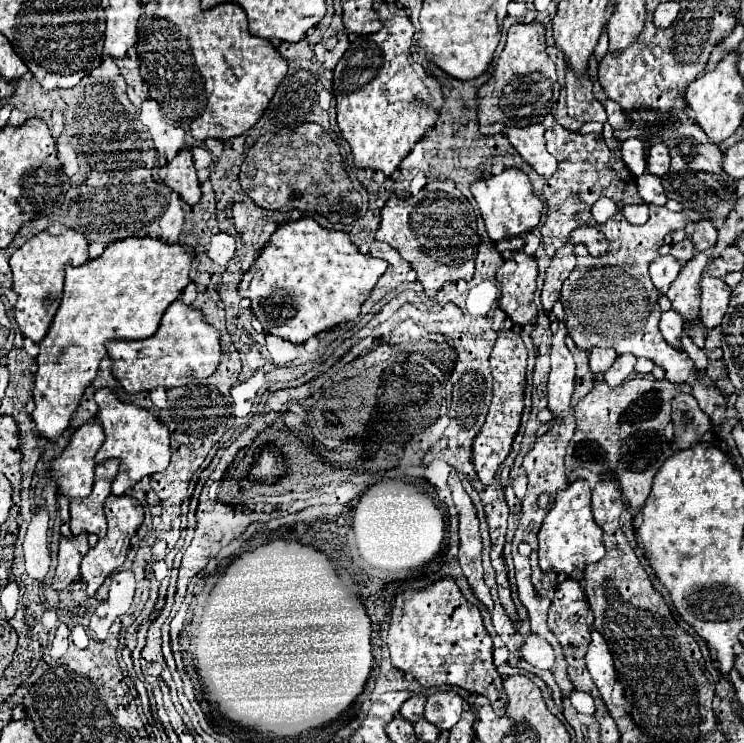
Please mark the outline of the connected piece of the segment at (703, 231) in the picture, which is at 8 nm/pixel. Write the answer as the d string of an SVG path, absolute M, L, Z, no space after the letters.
M707 219L697 221L695 223L695 231L691 235L691 241L693 241L697 251L707 251L717 243L717 229Z

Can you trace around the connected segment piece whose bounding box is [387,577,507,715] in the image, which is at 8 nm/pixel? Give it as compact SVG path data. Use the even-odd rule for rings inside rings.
M451 577L433 585L397 595L389 621L389 651L393 667L411 673L423 687L457 685L485 695L497 715L505 713L507 695L501 675L493 665L493 641L483 627L481 613L471 605Z

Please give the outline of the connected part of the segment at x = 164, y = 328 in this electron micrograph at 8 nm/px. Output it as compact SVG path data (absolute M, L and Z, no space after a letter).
M173 301L155 335L143 341L109 341L107 353L113 359L113 375L127 393L153 391L157 387L173 389L195 379L207 379L215 373L221 361L219 331L209 325L199 309L193 309L181 301Z

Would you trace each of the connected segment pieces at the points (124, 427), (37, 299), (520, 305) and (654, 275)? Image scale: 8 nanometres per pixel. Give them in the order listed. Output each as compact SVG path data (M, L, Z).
M107 387L97 389L95 401L99 405L97 419L101 421L103 431L105 431L105 443L97 451L95 461L101 463L101 461L111 459L111 457L117 457L121 461L119 463L119 473L113 479L113 485L111 485L111 491L115 495L125 495L145 475L153 475L153 473L159 473L159 471L167 469L169 459L171 459L169 431L159 419L155 419L147 409L141 409L141 407L135 407L131 403L119 401L115 397L115 393Z
M65 229L61 235L49 235L41 231L31 239L27 239L25 245L11 255L9 265L13 269L13 291L17 293L15 321L25 337L29 337L35 343L39 343L45 337L49 323L53 321L53 315L61 303L65 267L83 265L85 261L87 261L87 239L83 233L75 229Z
M523 251L511 253L497 271L497 283L501 283L499 307L517 325L525 325L537 317L537 307L533 303L535 279L537 263Z
M659 255L655 261L651 261L649 265L649 273L651 273L651 281L653 285L665 293L671 285L671 281L679 275L681 263L673 257L673 255Z

